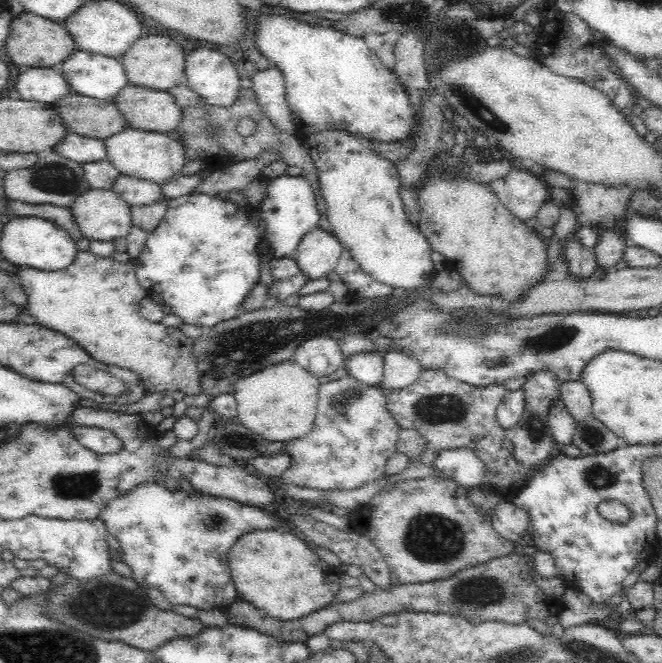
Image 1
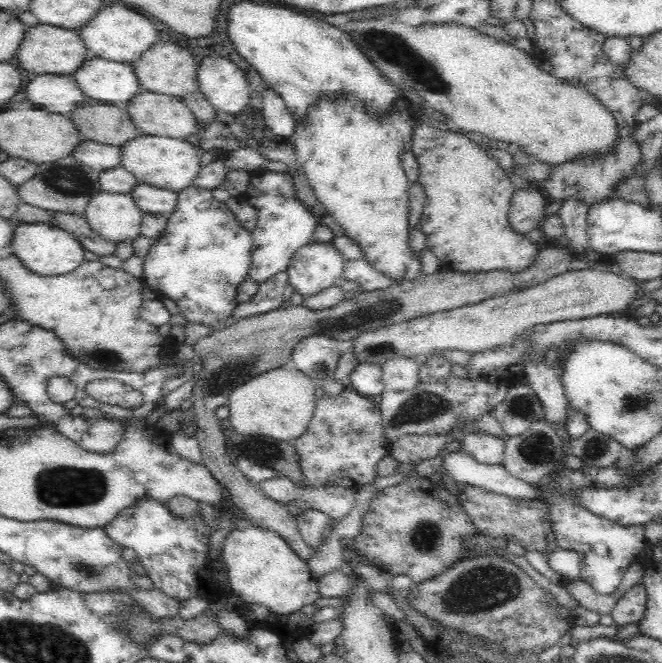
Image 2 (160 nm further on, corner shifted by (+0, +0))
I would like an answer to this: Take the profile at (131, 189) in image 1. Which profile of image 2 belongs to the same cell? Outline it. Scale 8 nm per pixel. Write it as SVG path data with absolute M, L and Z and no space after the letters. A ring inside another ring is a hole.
M140 182L131 190L131 195L142 212L146 214L169 216L176 208L178 200L177 192Z

